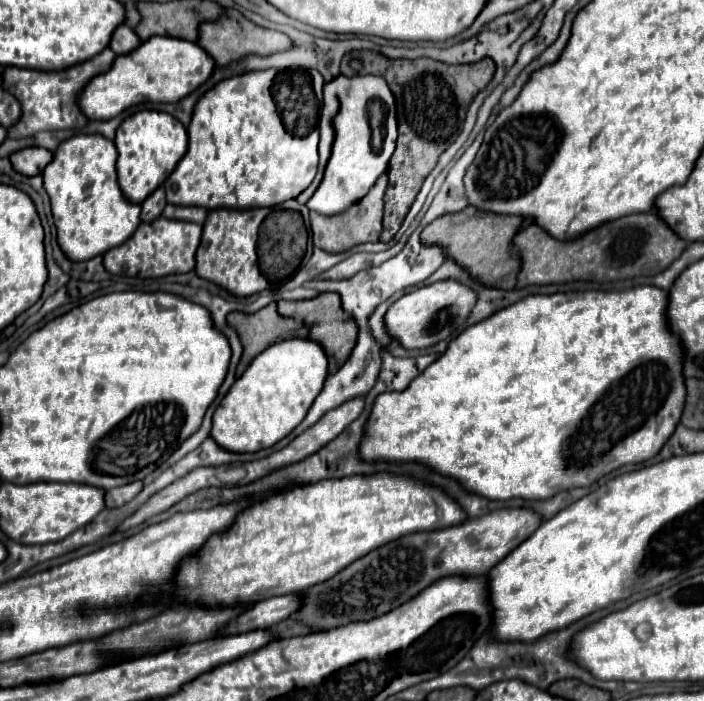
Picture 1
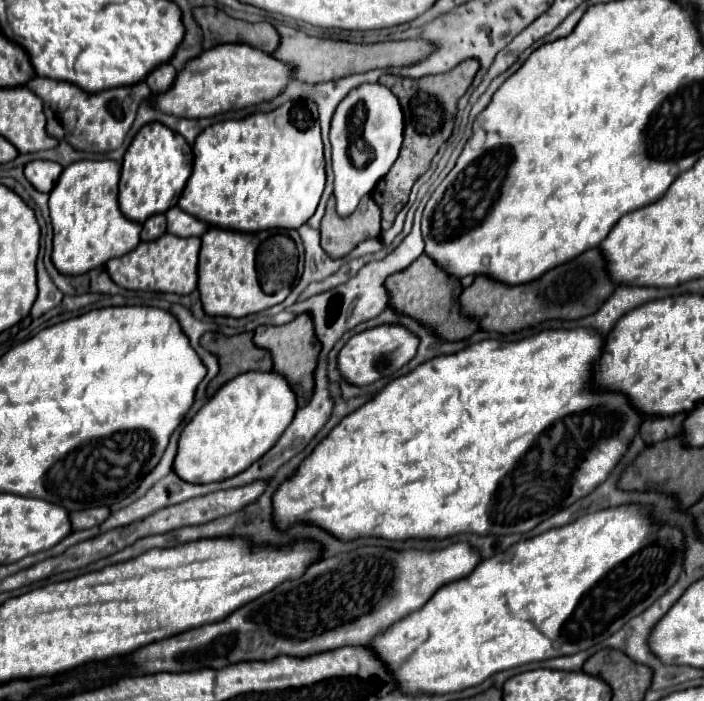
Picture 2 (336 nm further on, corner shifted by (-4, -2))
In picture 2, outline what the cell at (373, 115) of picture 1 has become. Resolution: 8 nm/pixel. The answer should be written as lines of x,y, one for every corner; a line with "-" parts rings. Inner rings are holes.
362,84
352,90
336,108
330,122
334,196
340,216
350,216
360,198
366,196
376,182
396,162
402,146
404,118
396,96
382,84

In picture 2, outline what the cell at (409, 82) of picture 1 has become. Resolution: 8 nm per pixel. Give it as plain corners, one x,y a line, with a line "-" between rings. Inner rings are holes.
466,60
446,74
424,76
420,80
408,80
392,74
380,76
380,84
384,84
396,94
404,114
404,142
402,142
400,156
396,158
396,164
388,170
388,174
372,190
372,198
382,210
382,230
388,230
394,224
396,214
408,202
408,194
414,182
428,170
430,160
434,158
438,148
450,138
454,116
456,116
456,102
470,88
478,72
478,66
480,66
478,60

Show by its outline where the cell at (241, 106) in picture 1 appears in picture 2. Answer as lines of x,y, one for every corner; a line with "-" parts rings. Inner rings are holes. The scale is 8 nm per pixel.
288,101
269,113
254,113
238,121
226,120
205,129
192,148
194,170
178,206
210,226
248,234
272,228
298,230
306,224
316,212
326,182
320,124
316,118
306,118
306,126
300,130
294,126
290,112
292,102

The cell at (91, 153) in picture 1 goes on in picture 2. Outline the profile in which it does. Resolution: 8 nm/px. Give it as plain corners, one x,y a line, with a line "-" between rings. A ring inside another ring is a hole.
80,160
62,170
58,184
50,192
50,220
54,228
52,264
60,274
68,276
86,274
112,258
132,252
140,244
142,224
134,224
132,220
124,218
124,214
118,208
118,180
120,180
120,164
114,160

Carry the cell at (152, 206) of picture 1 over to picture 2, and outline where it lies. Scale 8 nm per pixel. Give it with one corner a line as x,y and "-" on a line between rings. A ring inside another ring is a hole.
156,214
156,216
148,218
148,220
142,224
142,240
144,240
144,242
156,240
156,238
160,238
162,234
166,234
164,214

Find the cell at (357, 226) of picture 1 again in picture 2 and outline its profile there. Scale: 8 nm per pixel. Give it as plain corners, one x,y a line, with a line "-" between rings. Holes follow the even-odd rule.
370,196
358,204
356,212
342,218
334,208
334,200
328,200
326,214
320,226
322,248
332,258
344,258
352,248
368,238
380,234
380,208

